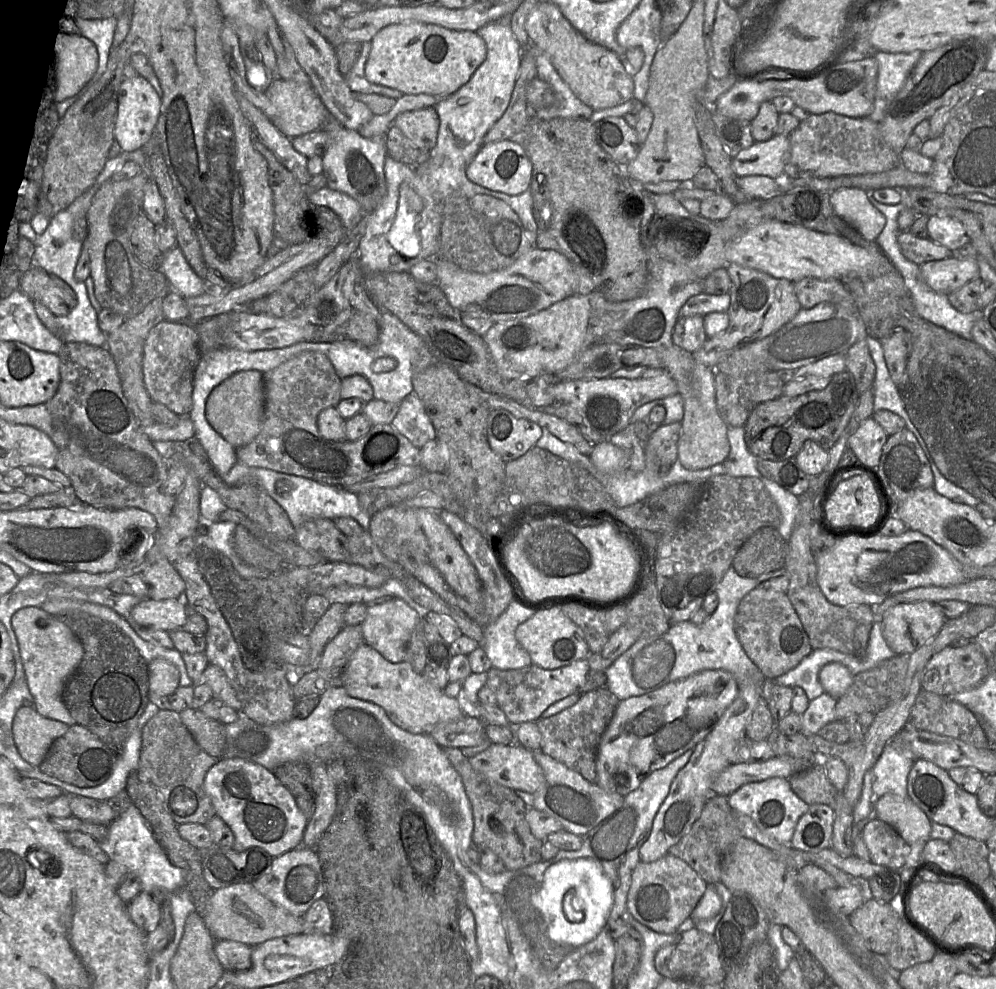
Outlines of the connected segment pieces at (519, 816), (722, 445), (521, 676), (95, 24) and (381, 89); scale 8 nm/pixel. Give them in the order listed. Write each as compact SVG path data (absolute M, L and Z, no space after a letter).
M442 747L446 757L462 779L473 816L472 843L476 848L492 850L504 863L506 870L518 870L542 861L543 842L531 833L526 821L527 805L515 791L487 781L471 766L459 748Z
M672 346L665 354L665 370L676 381L684 400L684 417L678 441L678 460L689 470L699 470L723 463L730 453L727 424L716 407L715 370L698 363L692 353Z
M586 658L557 669L544 669L533 664L516 670L499 670L492 667L488 671L486 685L495 693L497 706L502 709L509 724L517 726L525 722L537 722L550 705L577 693L586 682L589 671Z
M107 18L98 21L87 22L84 23L83 26L77 27L81 37L89 40L96 47L99 56L98 69L92 79L78 93L78 98L73 103L71 103L69 107L65 108L63 111L53 111L57 115L63 118L67 110L72 107L78 100L80 100L87 92L87 90L95 85L107 70L116 26L117 19Z
M371 42L362 43L362 51L351 70L345 75L345 81L354 93L375 93L390 98L399 99L403 93L397 89L376 85L365 77L365 65L371 50Z

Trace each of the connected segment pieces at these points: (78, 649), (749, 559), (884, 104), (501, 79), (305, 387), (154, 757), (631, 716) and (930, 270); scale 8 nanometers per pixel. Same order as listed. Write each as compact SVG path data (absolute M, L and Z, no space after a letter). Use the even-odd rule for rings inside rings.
M38 607L18 610L11 618L11 626L34 709L45 718L63 722L68 727L74 725L75 721L63 702L62 694L67 680L83 658L84 649L80 640L59 617Z
M763 527L756 531L736 553L732 566L743 577L757 578L785 566L789 541L779 530Z
M923 51L908 53L877 52L878 77L873 110L868 118L881 122L895 96L902 89L910 72L923 55Z
M510 17L486 24L477 33L484 40L487 47L487 57L477 68L464 87L438 102L434 107L439 116L439 130L435 146L430 150L431 166L422 175L415 175L413 168L387 155L385 158L386 193L379 206L371 213L366 213L366 232L360 241L356 259L361 271L361 279L366 274L382 272L408 272L410 268L423 259L435 259L439 255L439 233L443 221L443 207L451 196L474 196L487 194L507 203L519 216L526 237L535 246L537 238L537 224L533 216L533 198L530 189L518 195L508 195L493 191L471 182L466 177L466 166L483 145L483 139L488 130L506 111L516 83L522 61L522 46L513 35ZM402 183L412 184L412 188L423 201L423 209L419 212L412 210L408 202L400 196Z
M305 351L277 368L264 373L264 413L259 434L248 445L236 449L237 463L250 467L300 476L320 484L347 488L380 473L401 466L420 465L420 450L391 424L372 425L369 431L355 441L329 441L323 438L317 427L319 413L336 407L340 399L341 379L331 362L321 352Z
M158 711L142 729L138 763L140 778L156 788L165 809L177 825L205 825L216 815L214 805L205 791L204 780L217 759L197 744L177 712Z
M703 670L650 693L620 701L599 743L595 783L608 793L627 796L654 771L666 767L704 740L736 699L738 692L738 682L730 672Z
M948 257L920 265L919 277L932 290L947 294L980 277L977 258Z

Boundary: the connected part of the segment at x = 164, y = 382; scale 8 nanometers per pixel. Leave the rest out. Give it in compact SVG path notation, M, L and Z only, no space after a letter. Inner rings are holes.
M162 321L154 326L143 347L143 378L153 402L165 405L179 416L189 414L192 406L193 376L201 357L199 338L189 322L185 324Z

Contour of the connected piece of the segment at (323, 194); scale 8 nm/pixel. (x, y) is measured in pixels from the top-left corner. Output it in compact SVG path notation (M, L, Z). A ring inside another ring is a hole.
M328 186L313 191L309 200L314 205L332 209L341 219L344 228L355 228L365 217L359 202L348 194L333 190Z

